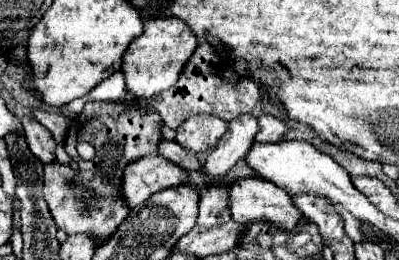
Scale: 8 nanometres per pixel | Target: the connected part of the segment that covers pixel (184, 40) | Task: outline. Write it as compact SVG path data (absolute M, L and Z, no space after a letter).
M151 17L145 21L145 31L137 37L123 55L123 73L127 89L135 97L153 97L155 93L169 89L181 75L185 63L197 49L197 37L191 27L177 17Z

